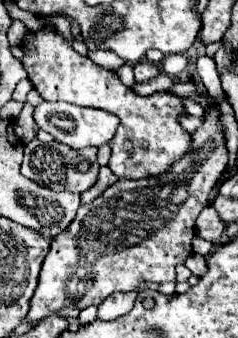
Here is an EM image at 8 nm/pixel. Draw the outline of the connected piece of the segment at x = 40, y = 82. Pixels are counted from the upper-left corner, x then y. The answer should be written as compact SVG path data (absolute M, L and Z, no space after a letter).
M37 30L23 40L25 58L23 68L29 74L33 88L45 100L63 100L77 106L101 108L119 118L117 134L109 140L111 160L109 168L119 178L147 178L159 176L171 168L171 164L183 158L191 148L191 134L179 124L179 116L187 114L179 96L171 92L155 92L151 96L139 96L133 88L125 86L119 76L91 62L73 50L71 42L63 40L53 30Z

